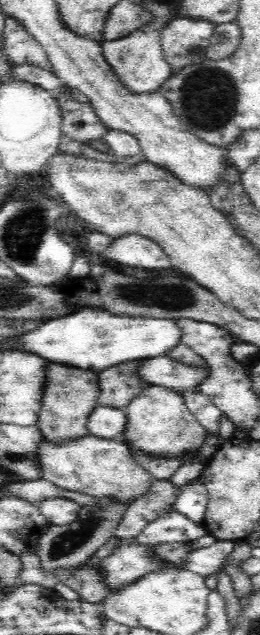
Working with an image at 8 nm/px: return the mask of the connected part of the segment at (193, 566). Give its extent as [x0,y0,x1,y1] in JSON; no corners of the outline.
[187,540,234,578]

